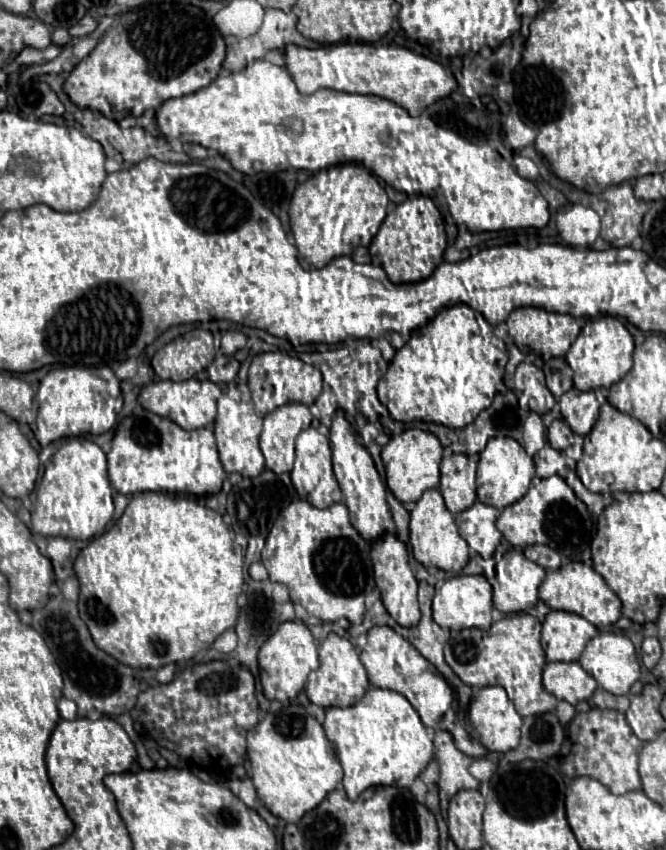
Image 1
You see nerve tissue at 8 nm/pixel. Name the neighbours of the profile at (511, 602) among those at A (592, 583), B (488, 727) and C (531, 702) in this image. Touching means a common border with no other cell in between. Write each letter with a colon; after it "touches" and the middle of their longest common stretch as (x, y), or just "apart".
A: touches (540, 585)
B: apart
C: touches (515, 613)

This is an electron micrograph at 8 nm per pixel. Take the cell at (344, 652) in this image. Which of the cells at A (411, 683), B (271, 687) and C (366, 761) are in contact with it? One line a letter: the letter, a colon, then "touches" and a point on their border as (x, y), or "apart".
A: touches (364, 667)
B: touches (315, 668)
C: touches (351, 704)

